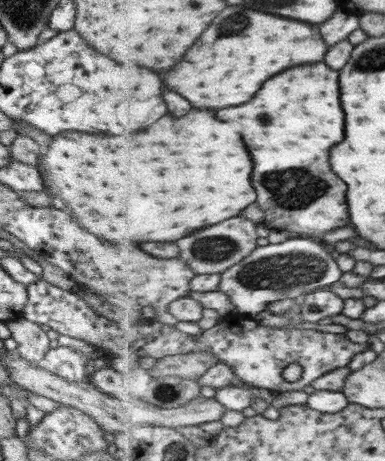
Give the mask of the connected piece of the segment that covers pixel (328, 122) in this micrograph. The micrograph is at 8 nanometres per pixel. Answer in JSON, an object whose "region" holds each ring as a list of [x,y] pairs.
{"region":[[[325,62],[307,64],[289,68],[279,76],[267,80],[263,84],[263,92],[251,100],[251,104],[243,104],[237,108],[219,110],[217,116],[221,120],[243,122],[245,140],[255,160],[255,188],[259,192],[259,206],[267,214],[267,226],[273,229],[289,230],[290,235],[307,236],[319,239],[328,232],[343,228],[351,222],[349,206],[347,206],[347,184],[331,170],[329,158],[331,148],[345,140],[345,112],[341,106],[341,88],[339,88],[339,72],[331,70]]]}

